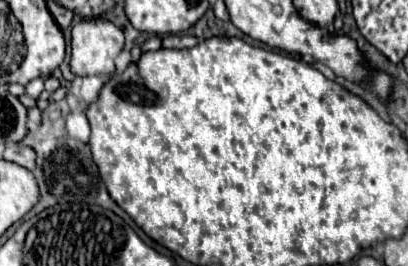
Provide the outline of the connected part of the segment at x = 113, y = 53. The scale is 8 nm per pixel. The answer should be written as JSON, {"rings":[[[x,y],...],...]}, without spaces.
{"rings":[[[83,18],[71,30],[71,72],[75,76],[99,76],[115,72],[115,58],[123,50],[123,30],[105,18]]]}

